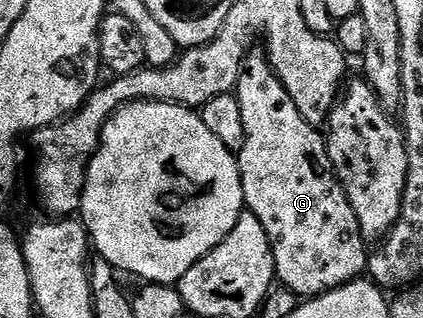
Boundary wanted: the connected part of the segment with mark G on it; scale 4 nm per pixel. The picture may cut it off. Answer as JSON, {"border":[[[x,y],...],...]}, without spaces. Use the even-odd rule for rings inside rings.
{"border":[[[253,49],[249,51],[248,56],[244,58],[244,67],[240,70],[240,76],[236,82],[234,92],[238,106],[242,109],[242,129],[244,130],[244,144],[238,152],[244,206],[247,210],[256,214],[258,221],[262,221],[262,229],[266,229],[266,237],[270,237],[270,245],[272,246],[274,261],[276,262],[277,280],[283,286],[288,287],[298,297],[324,295],[328,291],[333,291],[336,287],[341,287],[361,278],[367,272],[370,251],[369,248],[364,248],[367,246],[360,232],[358,217],[354,217],[354,209],[350,205],[350,201],[338,181],[336,171],[332,167],[332,162],[328,156],[328,144],[325,136],[317,128],[311,127],[306,121],[306,117],[302,117],[302,113],[298,113],[298,105],[294,105],[294,101],[290,101],[290,93],[286,93],[282,81],[276,76],[276,70],[272,68],[272,64],[268,61],[267,54],[263,50],[259,50]]]}

